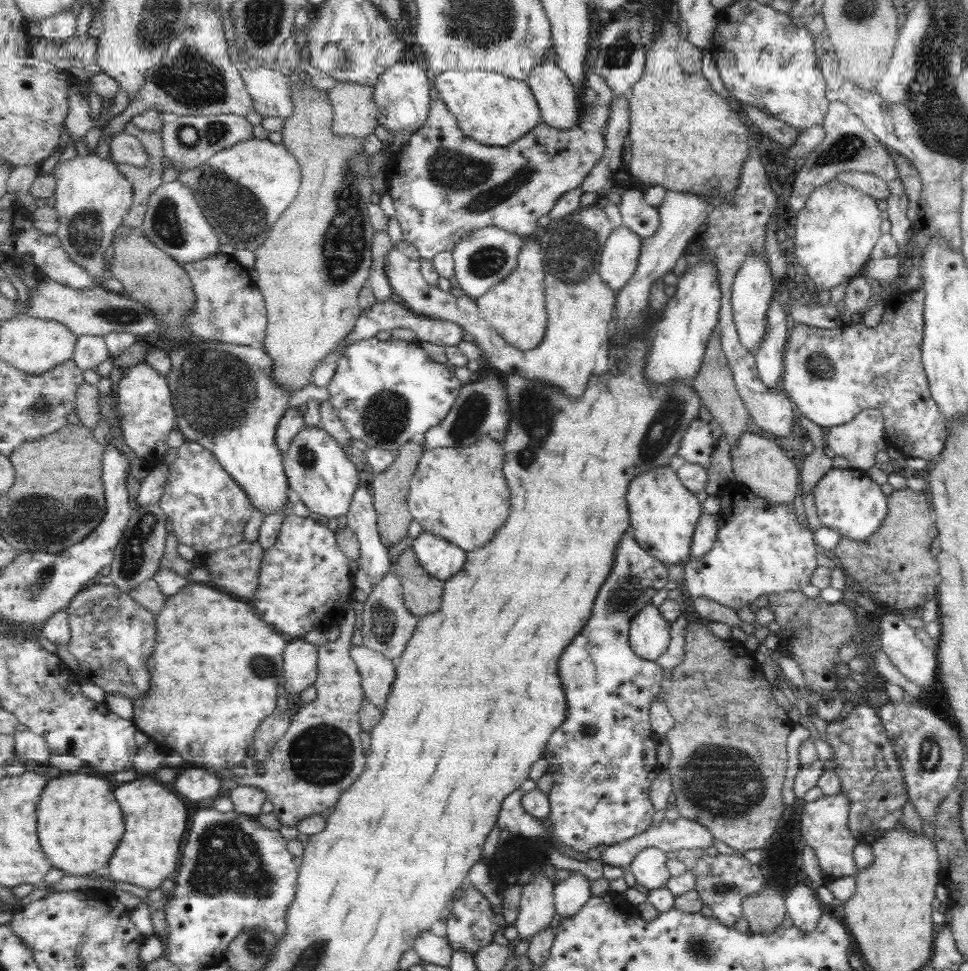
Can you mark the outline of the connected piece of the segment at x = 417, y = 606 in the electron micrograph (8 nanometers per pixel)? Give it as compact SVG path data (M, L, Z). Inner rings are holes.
M412 545L400 553L396 566L408 609L418 617L441 611L445 581L438 580L424 569Z

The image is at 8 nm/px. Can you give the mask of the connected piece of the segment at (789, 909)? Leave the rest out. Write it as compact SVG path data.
M808 882L794 884L783 894L783 899L784 909L793 927L801 930L801 933L809 933L815 929L821 915L821 902Z

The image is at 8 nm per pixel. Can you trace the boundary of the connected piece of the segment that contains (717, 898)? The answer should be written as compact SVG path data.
M683 849L676 851L676 858L682 860L694 876L694 889L702 904L709 907L715 920L733 927L737 918L743 915L743 900L746 896L756 895L764 886L764 878L757 864L751 864L745 857L734 854L715 854L709 856L703 849Z

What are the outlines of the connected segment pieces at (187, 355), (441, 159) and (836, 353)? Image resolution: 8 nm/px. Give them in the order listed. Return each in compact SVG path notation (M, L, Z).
M159 336L153 346L167 351L172 357L167 379L173 391L177 429L183 438L211 450L225 471L245 490L257 511L266 516L283 511L293 493L284 470L285 455L277 448L276 434L291 395L274 379L273 357L261 345L245 346L213 340L194 339L174 345L167 338Z
M597 73L586 78L588 89L597 91L598 103L586 104L581 110L581 119L571 128L553 128L542 121L528 135L509 146L489 146L473 140L461 130L460 123L438 95L432 100L430 119L412 134L402 152L396 156L397 174L390 177L387 188L394 198L396 220L399 222L403 240L411 242L422 258L432 261L443 252L453 252L455 246L470 232L485 227L497 226L524 238L540 234L539 218L547 216L557 201L581 186L581 181L605 156L605 136L602 128L609 122L608 106L614 97L609 83Z
M905 290L905 294L899 294L897 291L893 298L895 302L884 305L884 312L874 328L865 327L862 322L824 329L793 323L783 352L779 387L789 394L798 414L827 429L849 422L860 410L876 408L882 414L887 446L900 451L905 459L912 457L929 462L943 450L947 426L931 398L920 361L924 292Z

